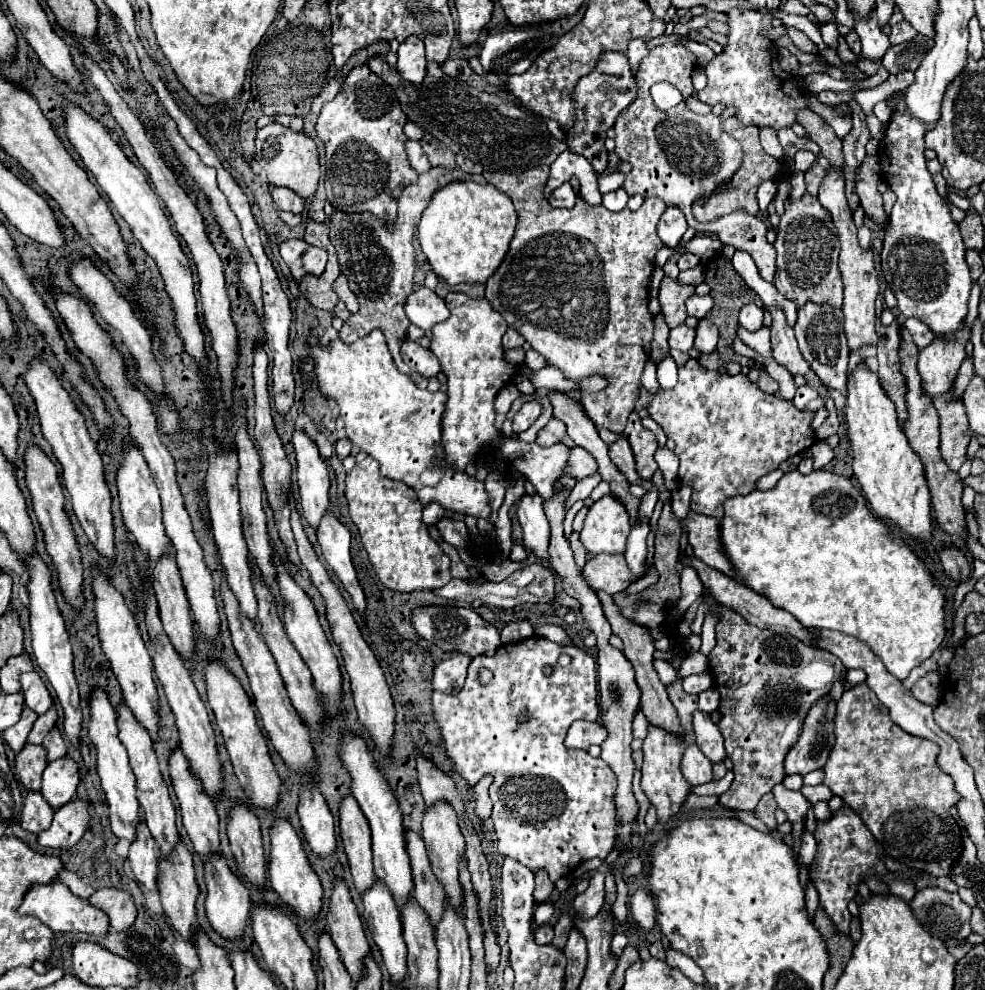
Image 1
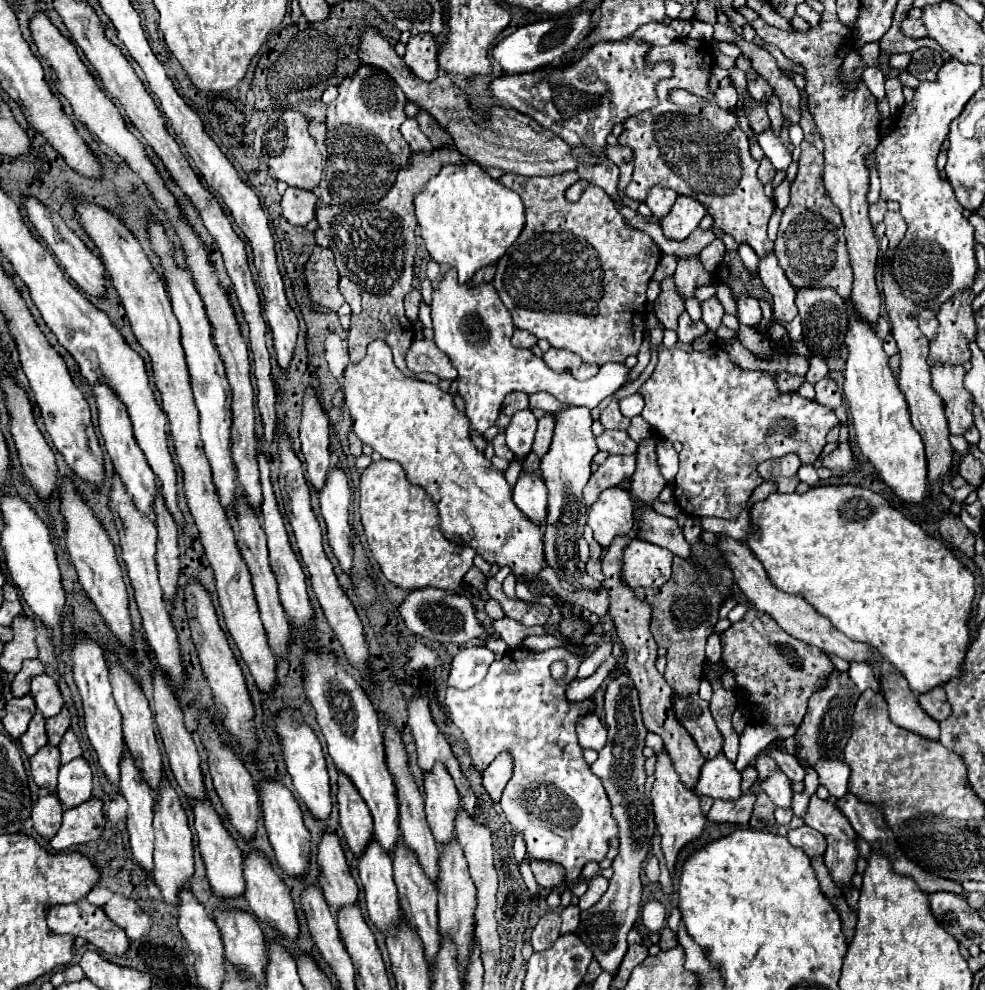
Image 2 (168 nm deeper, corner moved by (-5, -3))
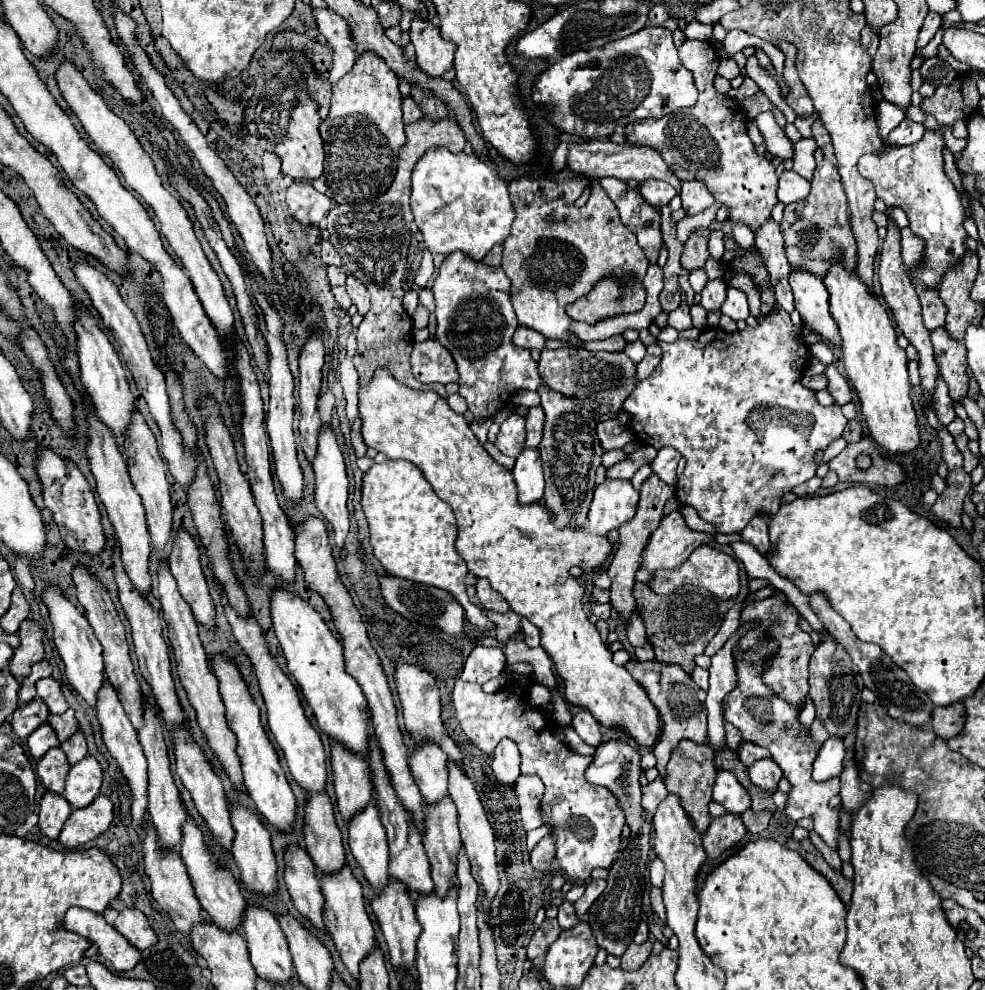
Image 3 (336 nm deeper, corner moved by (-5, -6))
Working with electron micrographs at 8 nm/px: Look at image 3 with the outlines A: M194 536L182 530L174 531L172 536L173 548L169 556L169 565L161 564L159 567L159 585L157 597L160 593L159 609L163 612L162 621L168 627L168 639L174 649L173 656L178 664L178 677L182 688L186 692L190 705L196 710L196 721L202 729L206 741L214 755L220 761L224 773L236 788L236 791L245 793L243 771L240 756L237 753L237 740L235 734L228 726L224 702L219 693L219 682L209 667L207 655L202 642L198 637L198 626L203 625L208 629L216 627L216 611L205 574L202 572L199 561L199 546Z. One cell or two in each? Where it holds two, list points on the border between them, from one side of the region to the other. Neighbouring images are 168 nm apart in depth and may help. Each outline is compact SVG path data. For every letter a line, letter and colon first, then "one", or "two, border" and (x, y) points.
A: two, border (168, 565), (176, 586), (198, 625)

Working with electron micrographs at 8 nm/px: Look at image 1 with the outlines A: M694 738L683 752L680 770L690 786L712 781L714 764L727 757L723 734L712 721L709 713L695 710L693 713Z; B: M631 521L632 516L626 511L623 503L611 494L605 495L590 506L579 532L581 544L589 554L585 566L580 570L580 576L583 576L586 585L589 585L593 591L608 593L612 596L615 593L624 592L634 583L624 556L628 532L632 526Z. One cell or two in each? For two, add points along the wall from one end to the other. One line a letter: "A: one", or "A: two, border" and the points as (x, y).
A: two, border (692, 741), (702, 752), (713, 764)
B: two, border (589, 556), (602, 554), (623, 556)

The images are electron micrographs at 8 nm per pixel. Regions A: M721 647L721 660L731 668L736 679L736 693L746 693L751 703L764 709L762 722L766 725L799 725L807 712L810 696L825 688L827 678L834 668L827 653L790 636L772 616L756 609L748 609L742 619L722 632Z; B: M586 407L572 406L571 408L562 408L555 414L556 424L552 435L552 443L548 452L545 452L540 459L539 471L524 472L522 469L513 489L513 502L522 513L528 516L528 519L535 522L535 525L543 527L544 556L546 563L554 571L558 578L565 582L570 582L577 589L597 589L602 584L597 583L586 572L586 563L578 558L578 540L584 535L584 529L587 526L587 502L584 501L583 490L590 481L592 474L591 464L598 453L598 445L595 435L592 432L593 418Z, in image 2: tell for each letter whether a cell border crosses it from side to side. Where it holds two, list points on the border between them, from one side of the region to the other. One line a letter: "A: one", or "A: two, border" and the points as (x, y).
A: one
B: two, border (539, 471), (538, 473), (546, 487), (547, 500), (546, 514), (542, 525)

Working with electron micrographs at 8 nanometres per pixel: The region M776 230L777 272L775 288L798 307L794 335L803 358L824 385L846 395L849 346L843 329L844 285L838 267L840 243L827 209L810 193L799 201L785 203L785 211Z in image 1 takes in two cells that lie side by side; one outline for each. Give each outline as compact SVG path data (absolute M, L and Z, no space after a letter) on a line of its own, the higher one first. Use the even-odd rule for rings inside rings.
M805 192L799 201L786 201L785 211L780 219L775 229L774 242L777 265L775 288L798 308L804 307L805 304L842 308L844 285L838 267L840 243L827 209L824 209L817 197Z
M805 304L798 308L797 323L793 326L794 335L803 358L819 376L824 385L846 395L848 383L847 366L849 362L849 346L843 329L844 315L842 308L831 305Z

